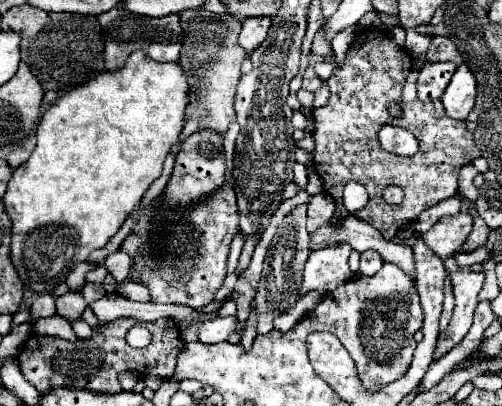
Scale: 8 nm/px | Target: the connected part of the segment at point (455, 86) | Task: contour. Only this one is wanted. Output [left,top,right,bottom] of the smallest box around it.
[441,65,477,121]

